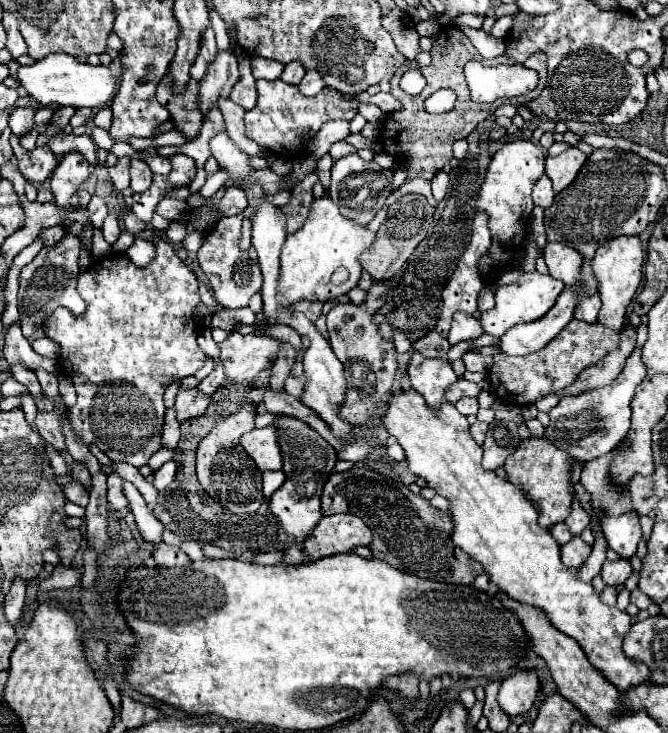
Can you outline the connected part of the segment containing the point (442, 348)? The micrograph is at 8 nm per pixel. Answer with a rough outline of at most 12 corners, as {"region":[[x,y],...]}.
{"region":[[430,331],[412,343],[424,357],[446,359],[448,339]]}

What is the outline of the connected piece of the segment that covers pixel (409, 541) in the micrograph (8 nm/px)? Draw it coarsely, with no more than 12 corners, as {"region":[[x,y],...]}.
{"region":[[366,467],[332,473],[324,515],[354,513],[374,559],[472,585],[452,519]]}

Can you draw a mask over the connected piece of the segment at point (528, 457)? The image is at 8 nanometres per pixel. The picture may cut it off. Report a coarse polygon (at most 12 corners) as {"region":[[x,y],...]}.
{"region":[[530,437],[504,461],[546,531],[572,505],[572,459]]}

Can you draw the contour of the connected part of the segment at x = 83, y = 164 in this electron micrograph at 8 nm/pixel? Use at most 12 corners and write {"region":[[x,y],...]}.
{"region":[[70,151],[50,179],[60,207],[88,179],[90,163]]}

